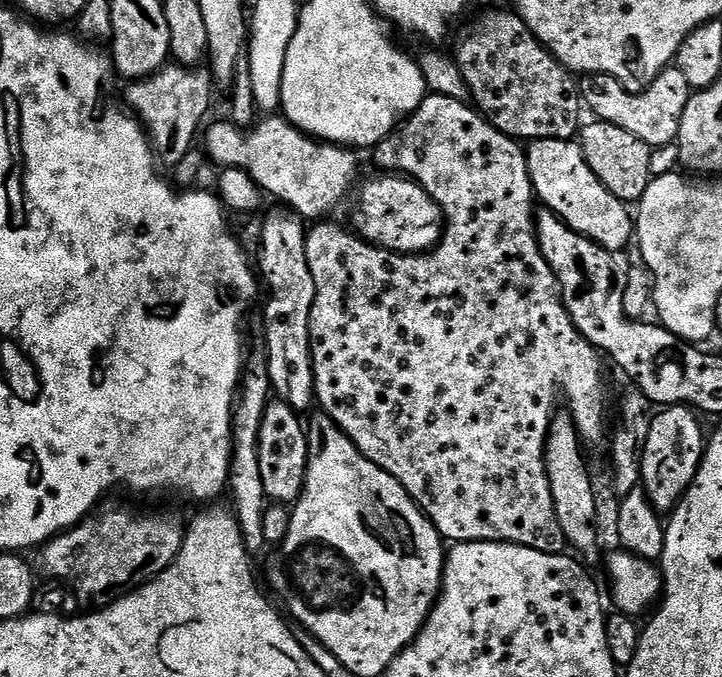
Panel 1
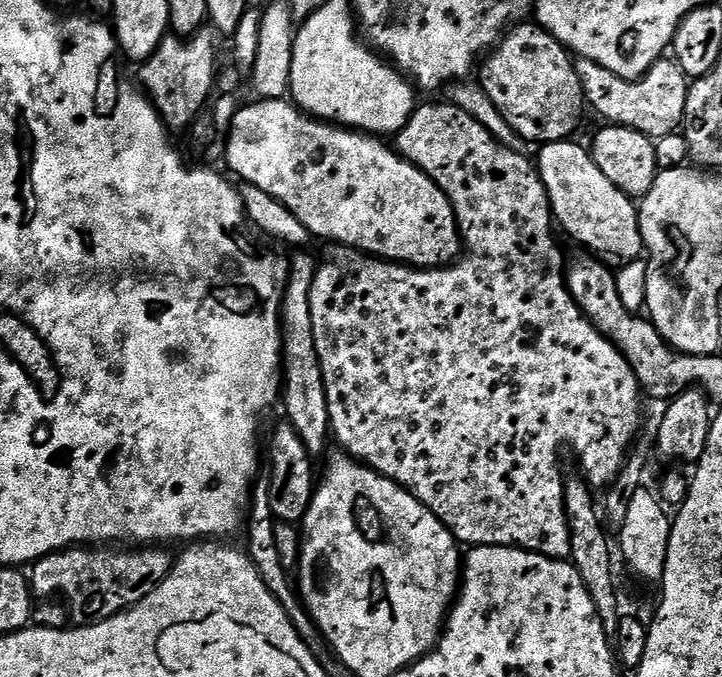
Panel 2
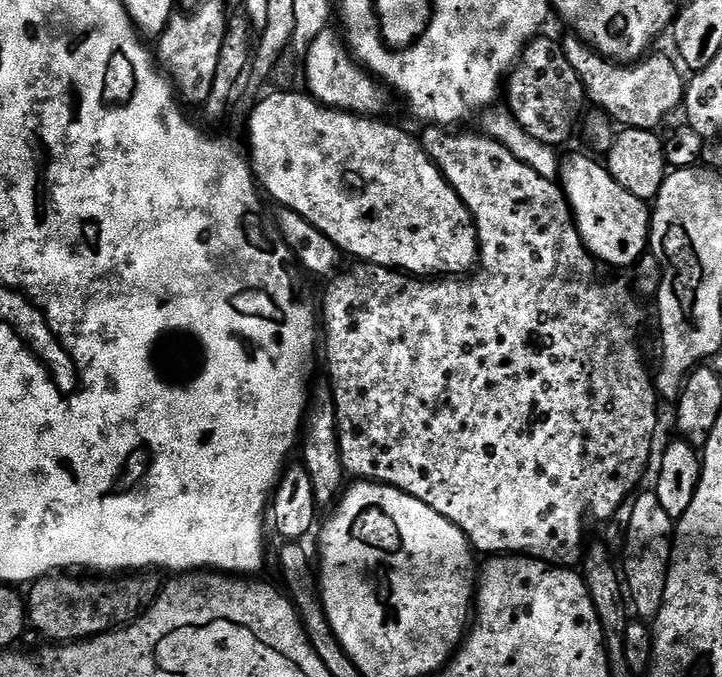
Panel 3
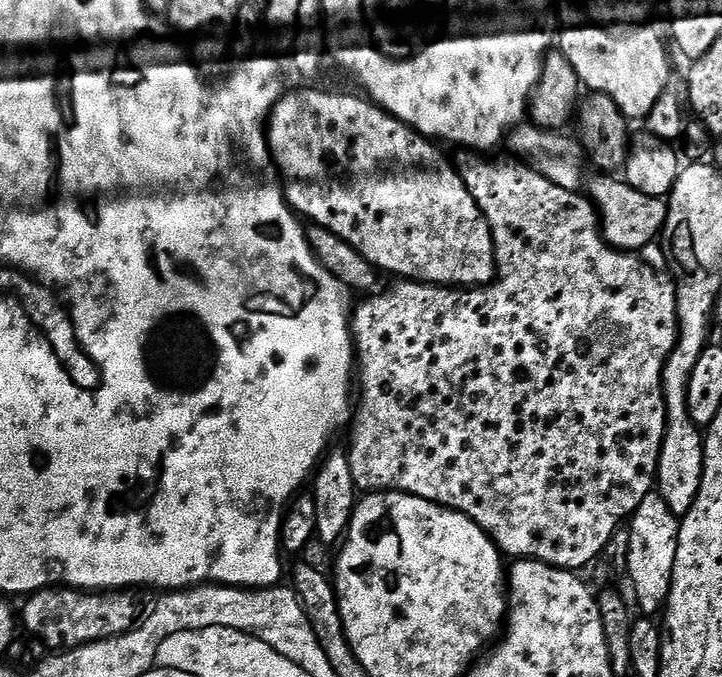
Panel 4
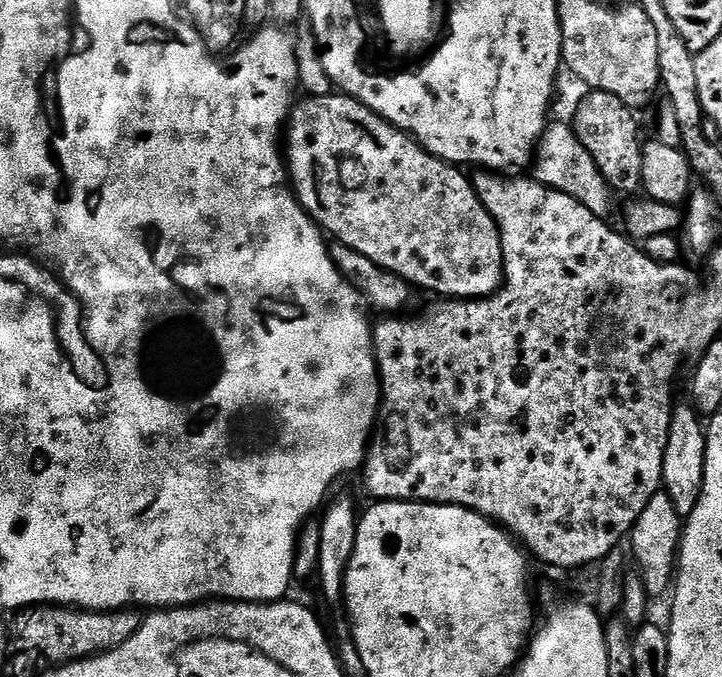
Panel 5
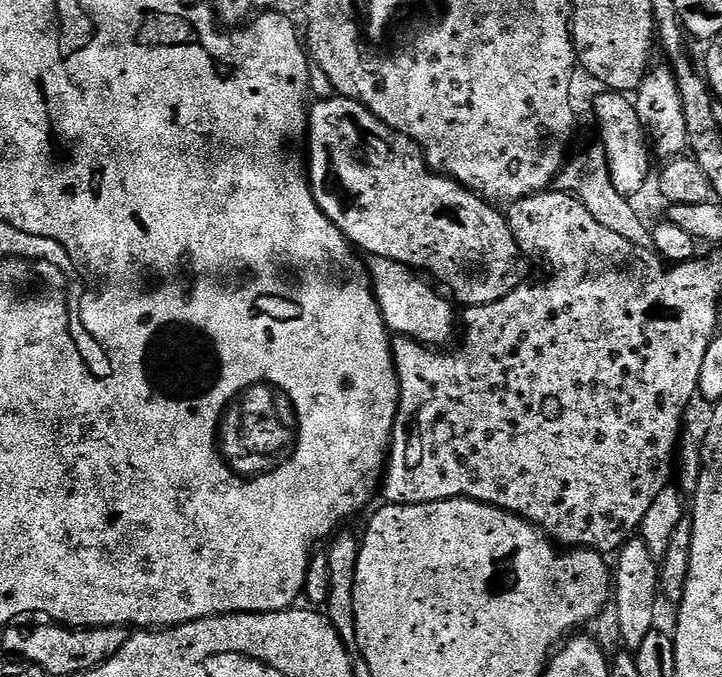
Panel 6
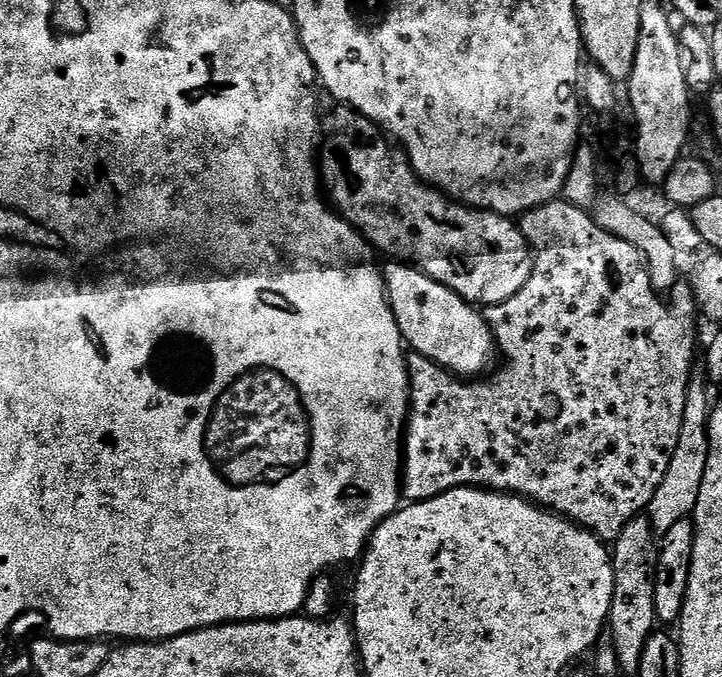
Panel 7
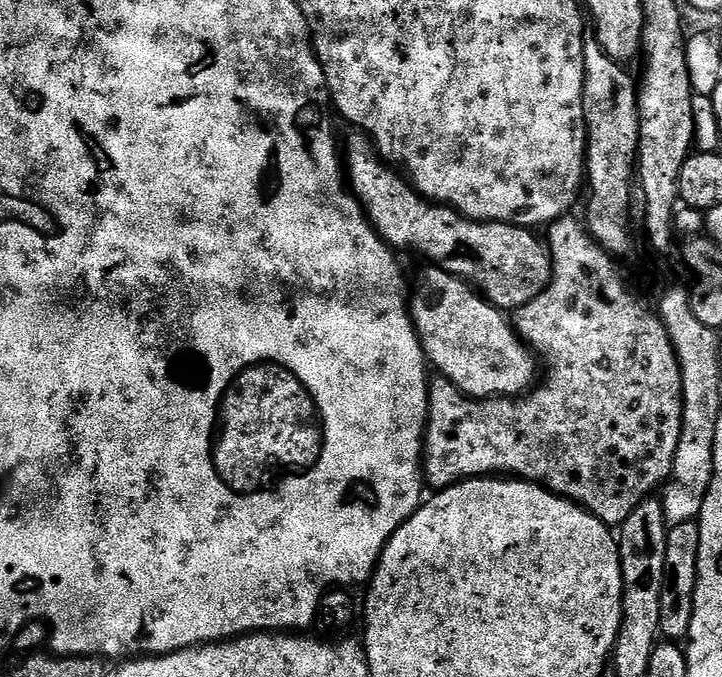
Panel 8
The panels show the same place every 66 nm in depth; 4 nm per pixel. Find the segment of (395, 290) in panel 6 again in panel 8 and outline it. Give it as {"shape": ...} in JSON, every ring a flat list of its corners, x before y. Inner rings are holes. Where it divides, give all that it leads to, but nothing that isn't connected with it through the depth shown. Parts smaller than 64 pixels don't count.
{"shape":[[428,266,428,269,420,276,420,281,414,284,410,292,410,311,412,313,412,324,416,327,416,333,420,339,420,344,424,348,424,358,428,361,433,369,436,368,443,379,449,380,451,384,457,388,458,391,463,392,464,395,472,397,474,400,490,400,493,398,515,398,523,396,537,383,538,372,536,376,536,364,538,368,538,360,531,348,521,340,519,334,516,333,513,321,508,320,501,309,495,308,489,300,484,299,481,293,477,292,472,285,466,283,465,280,460,280,457,276,451,276,449,272,444,272,441,268,435,266]]}

